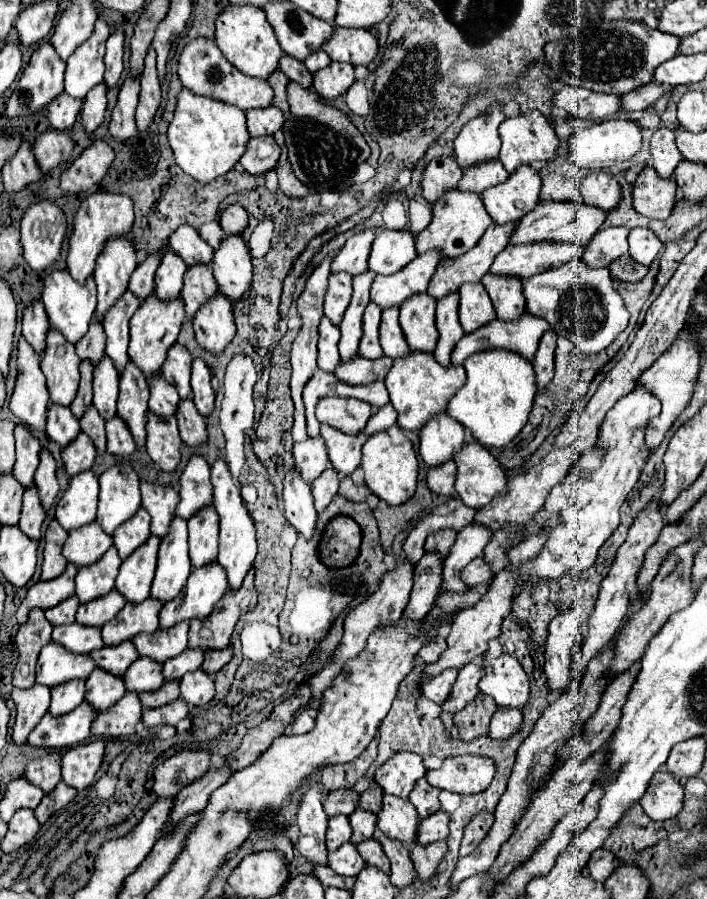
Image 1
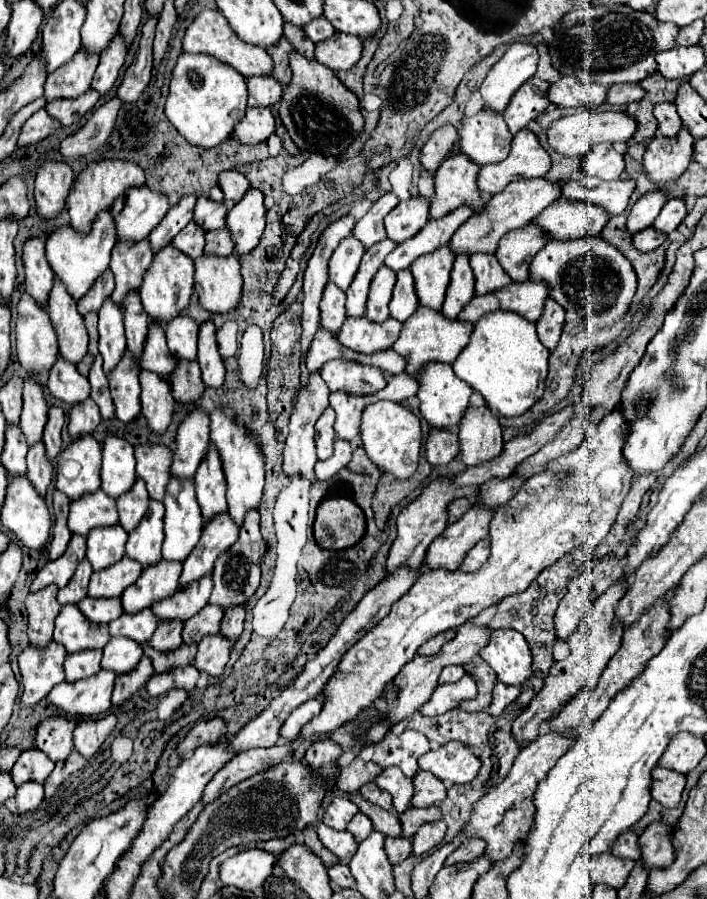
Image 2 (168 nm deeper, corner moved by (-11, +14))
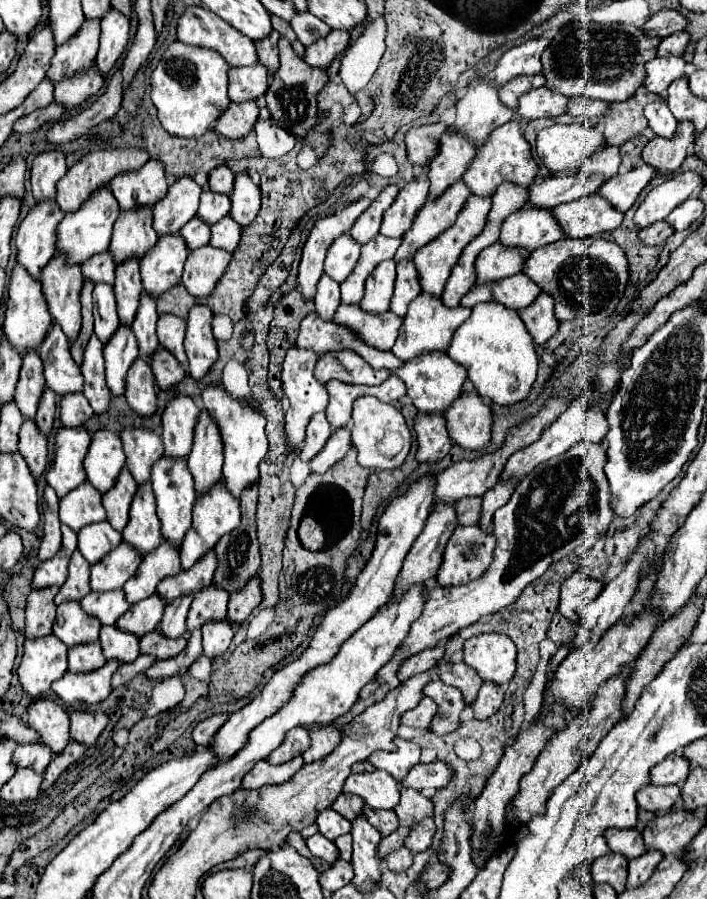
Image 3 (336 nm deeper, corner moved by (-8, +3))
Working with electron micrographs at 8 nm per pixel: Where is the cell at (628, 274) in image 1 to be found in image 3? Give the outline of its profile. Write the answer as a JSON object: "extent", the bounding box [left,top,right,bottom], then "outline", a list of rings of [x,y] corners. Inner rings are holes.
{"extent":[638,221,674,247],"outline":[[[660,221],[648,229],[642,229],[638,235],[640,235],[642,243],[646,243],[646,247],[654,247],[654,245],[662,245],[672,233],[674,233],[674,229],[668,227],[666,221]]]}

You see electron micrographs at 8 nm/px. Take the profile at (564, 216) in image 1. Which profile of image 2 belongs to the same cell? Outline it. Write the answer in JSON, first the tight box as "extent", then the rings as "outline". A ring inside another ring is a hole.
{"extent":[563,176,635,216],"outline":[[[585,176],[581,180],[569,180],[563,184],[563,198],[571,200],[589,200],[605,208],[611,216],[621,214],[635,190],[635,180],[615,180],[603,182],[599,178]]]}

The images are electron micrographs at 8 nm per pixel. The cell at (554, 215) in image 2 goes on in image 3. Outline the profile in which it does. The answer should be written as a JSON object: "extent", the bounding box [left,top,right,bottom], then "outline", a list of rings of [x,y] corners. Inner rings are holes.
{"extent":[552,193,622,239],"outline":[[[594,193],[578,201],[558,205],[556,209],[552,209],[552,215],[564,235],[574,239],[612,231],[622,221],[622,215],[616,213],[616,209],[612,209],[612,205],[604,201],[604,197],[596,197]]]}

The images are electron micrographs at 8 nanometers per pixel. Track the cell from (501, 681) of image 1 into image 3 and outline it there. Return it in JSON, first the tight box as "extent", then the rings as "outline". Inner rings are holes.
{"extent":[464,633,516,685],"outline":[[[484,633],[464,643],[464,663],[468,663],[482,681],[508,685],[516,673],[516,645],[500,633]]]}

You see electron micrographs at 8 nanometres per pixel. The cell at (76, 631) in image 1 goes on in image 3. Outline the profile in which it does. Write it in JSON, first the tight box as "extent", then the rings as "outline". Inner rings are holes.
{"extent":[80,593,130,625],"outline":[[[88,593],[84,601],[80,601],[82,609],[100,621],[100,625],[114,625],[118,617],[124,615],[124,611],[130,607],[128,601],[124,601],[124,593]]]}

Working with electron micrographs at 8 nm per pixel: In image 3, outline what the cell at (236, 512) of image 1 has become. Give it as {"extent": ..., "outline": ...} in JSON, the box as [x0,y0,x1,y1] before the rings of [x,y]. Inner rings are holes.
{"extent":[202,385,268,499],"outline":[[[210,385],[202,393],[202,401],[204,401],[204,409],[216,423],[224,441],[224,485],[236,499],[240,499],[242,491],[246,491],[248,487],[260,481],[258,465],[268,451],[268,439],[264,433],[264,423],[266,423],[264,415],[252,405],[244,407],[240,401],[230,399],[224,393],[224,389],[216,385]]]}

